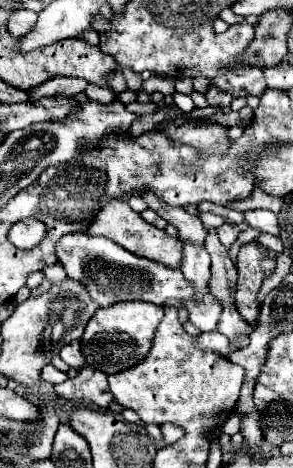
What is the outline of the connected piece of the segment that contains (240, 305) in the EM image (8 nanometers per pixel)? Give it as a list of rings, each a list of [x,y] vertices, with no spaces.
[[[258,241],[244,243],[236,257],[238,285],[236,285],[236,309],[246,321],[254,321],[260,313],[258,309],[258,289],[264,275],[270,275],[276,267],[276,259],[268,259],[268,247]]]

